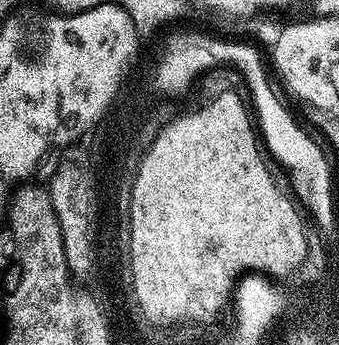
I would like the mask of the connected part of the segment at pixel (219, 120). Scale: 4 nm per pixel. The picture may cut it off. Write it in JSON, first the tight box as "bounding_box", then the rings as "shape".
{"bounding_box":[129,92,308,318],"shape":[[[224,92],[200,106],[197,110],[192,110],[189,114],[184,114],[181,118],[165,121],[160,127],[160,133],[155,140],[149,144],[139,161],[136,175],[132,184],[132,211],[129,256],[131,258],[132,270],[136,273],[137,290],[140,292],[140,300],[144,303],[144,310],[152,315],[152,318],[184,318],[184,315],[203,316],[209,311],[213,311],[229,290],[236,290],[236,281],[240,277],[247,275],[253,267],[273,270],[274,276],[282,277],[282,272],[287,272],[289,276],[295,275],[295,270],[304,262],[304,257],[308,254],[308,238],[304,235],[304,222],[300,219],[297,203],[291,197],[284,198],[278,183],[272,179],[272,174],[268,171],[268,166],[264,163],[265,155],[262,153],[261,143],[258,141],[257,131],[254,129],[254,118],[244,107],[244,102],[238,95],[232,92]]]}

